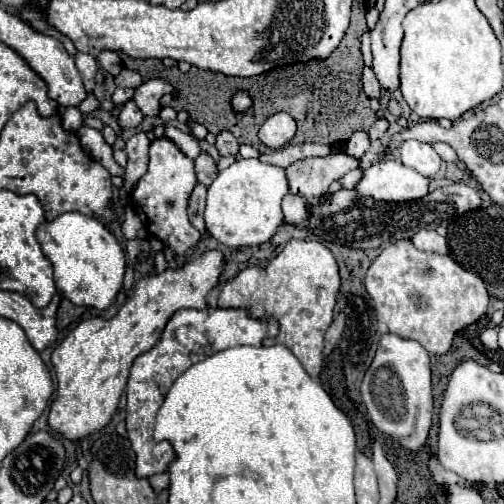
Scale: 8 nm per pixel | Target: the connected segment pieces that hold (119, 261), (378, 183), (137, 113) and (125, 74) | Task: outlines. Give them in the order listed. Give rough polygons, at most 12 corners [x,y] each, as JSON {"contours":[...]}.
{"contours":[[[65,212],[37,228],[57,290],[103,310],[125,252],[95,218]],[[399,160],[363,170],[359,198],[405,202],[429,192],[429,178]],[[125,102],[117,120],[121,130],[141,124],[135,102]],[[123,68],[115,76],[115,84],[137,88],[143,84],[137,72]]]}

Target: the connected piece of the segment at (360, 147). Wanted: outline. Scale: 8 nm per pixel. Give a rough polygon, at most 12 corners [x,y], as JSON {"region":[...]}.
{"region":[[355,132],[347,144],[345,152],[355,158],[363,158],[369,150],[369,134]]}

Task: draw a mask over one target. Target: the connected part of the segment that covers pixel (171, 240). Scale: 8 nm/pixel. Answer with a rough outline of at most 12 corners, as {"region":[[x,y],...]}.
{"region":[[169,138],[149,150],[131,200],[175,254],[201,238],[187,218],[193,160]]}

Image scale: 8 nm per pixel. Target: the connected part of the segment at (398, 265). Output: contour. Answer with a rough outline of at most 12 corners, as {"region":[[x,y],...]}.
{"region":[[411,240],[363,282],[379,322],[431,356],[489,304],[485,282]]}

